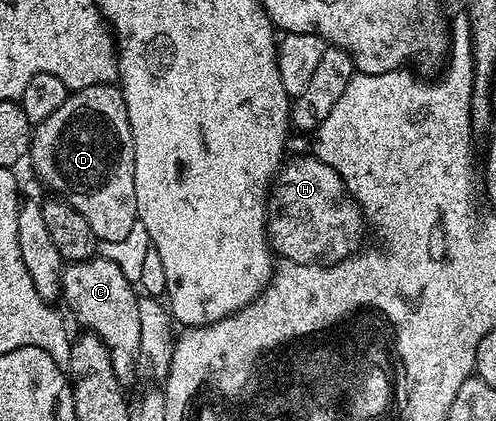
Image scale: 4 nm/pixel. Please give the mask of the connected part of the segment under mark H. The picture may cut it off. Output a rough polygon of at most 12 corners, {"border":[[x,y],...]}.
{"border":[[313,153],[285,160],[266,237],[288,263],[349,260],[362,208]]}

